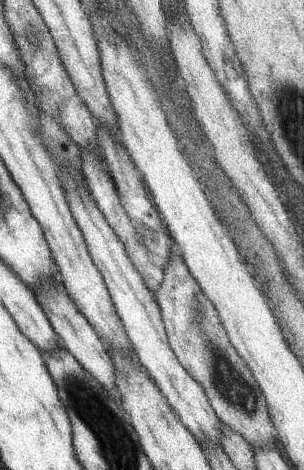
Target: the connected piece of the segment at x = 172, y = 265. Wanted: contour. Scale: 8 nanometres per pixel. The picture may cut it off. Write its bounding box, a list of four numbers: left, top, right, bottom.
[156,239,274,449]

